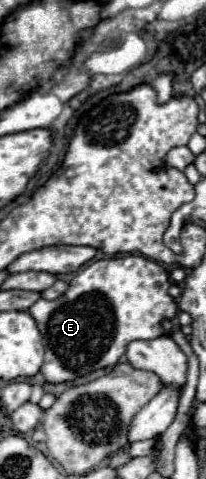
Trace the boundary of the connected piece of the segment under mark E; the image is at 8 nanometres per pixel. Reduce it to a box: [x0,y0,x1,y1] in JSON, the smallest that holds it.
[29,254,177,384]

